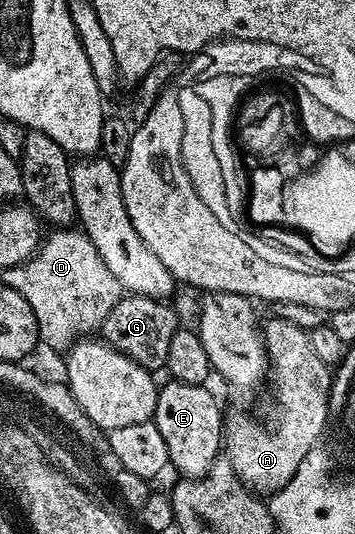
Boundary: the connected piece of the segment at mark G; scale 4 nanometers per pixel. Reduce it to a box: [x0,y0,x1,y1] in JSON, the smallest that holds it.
[99,295,178,374]

